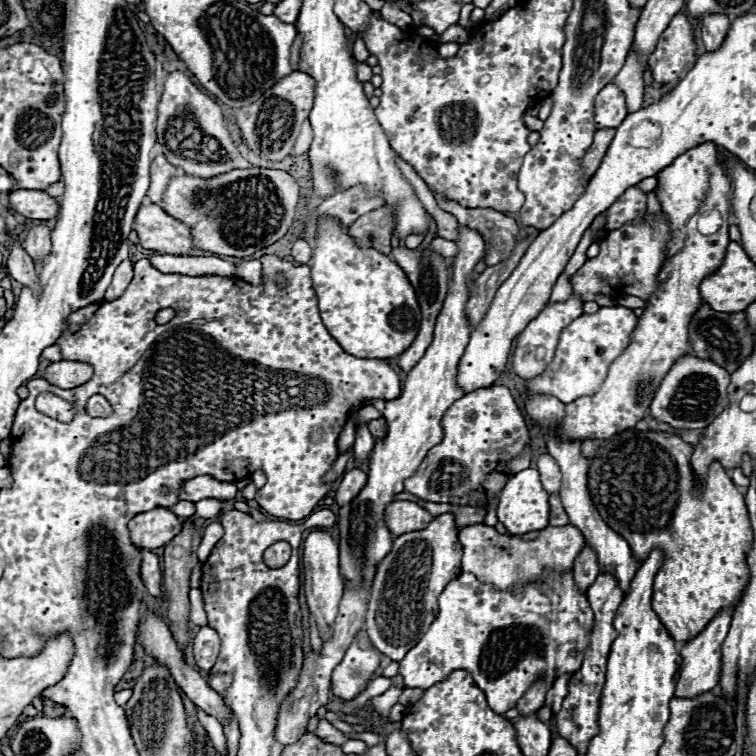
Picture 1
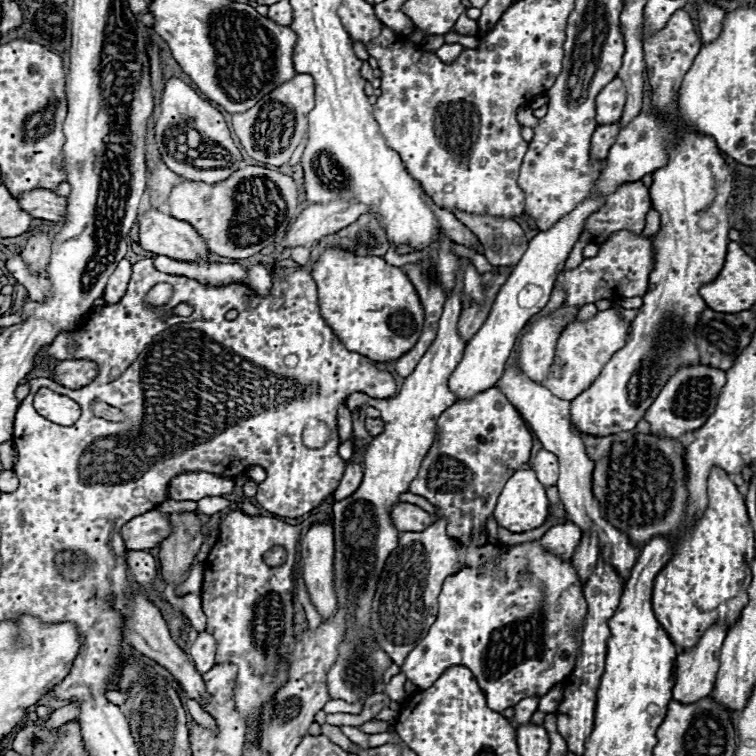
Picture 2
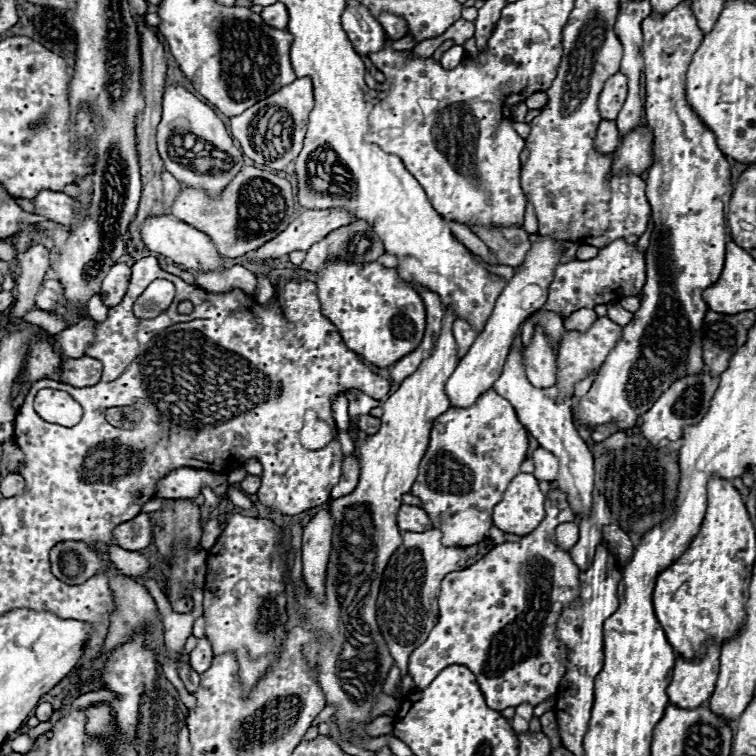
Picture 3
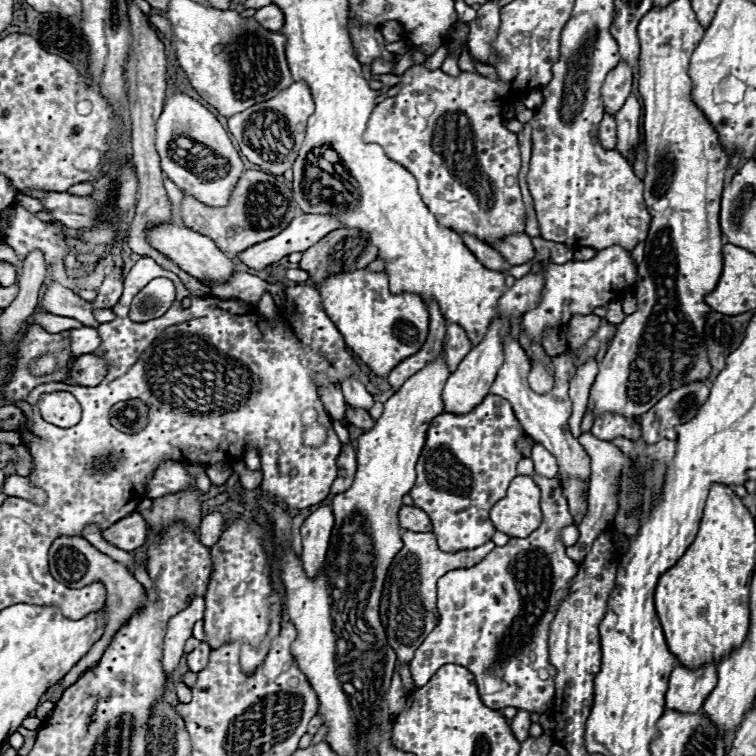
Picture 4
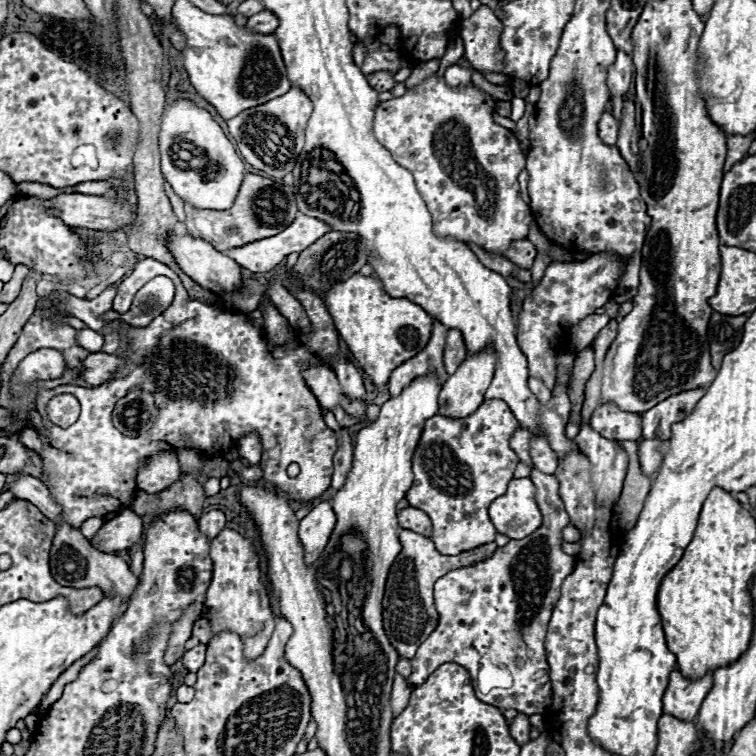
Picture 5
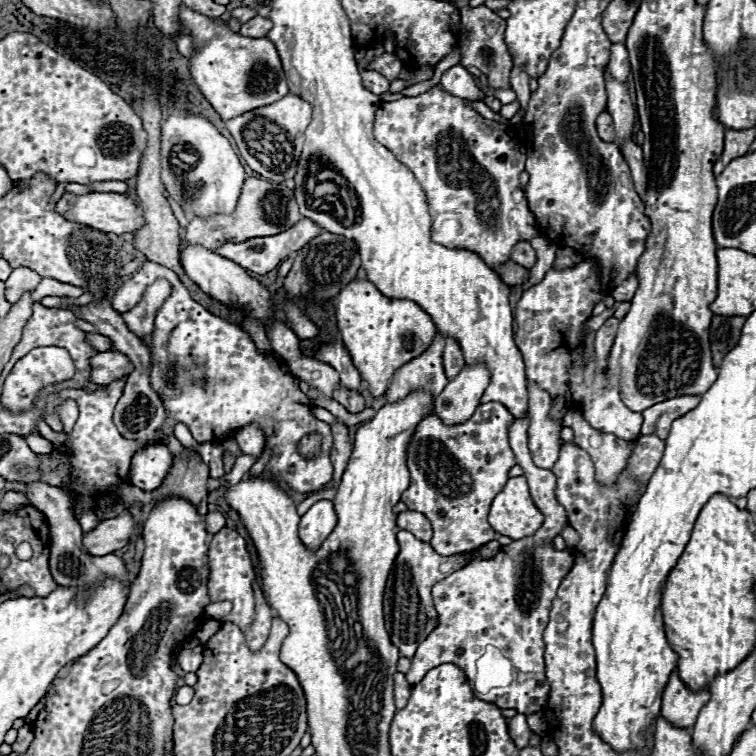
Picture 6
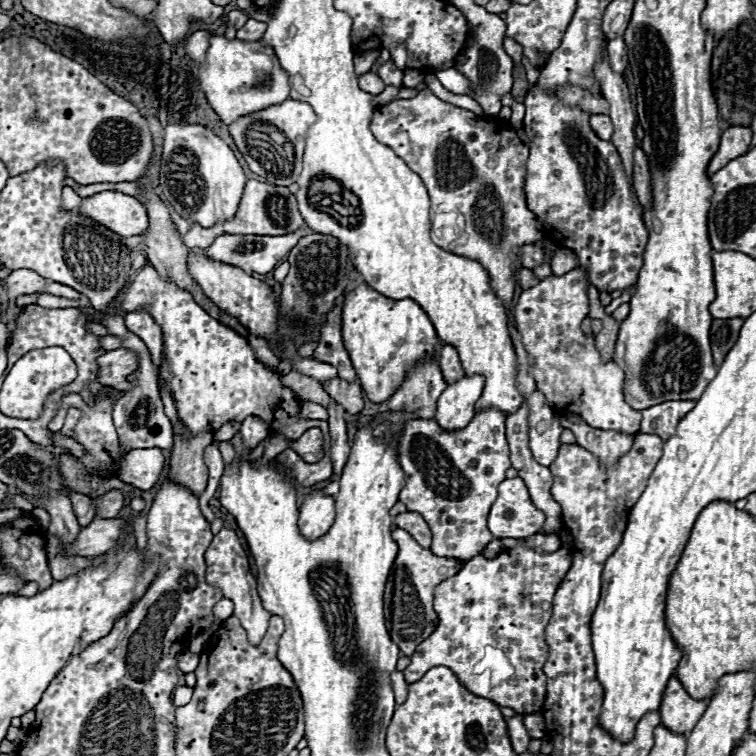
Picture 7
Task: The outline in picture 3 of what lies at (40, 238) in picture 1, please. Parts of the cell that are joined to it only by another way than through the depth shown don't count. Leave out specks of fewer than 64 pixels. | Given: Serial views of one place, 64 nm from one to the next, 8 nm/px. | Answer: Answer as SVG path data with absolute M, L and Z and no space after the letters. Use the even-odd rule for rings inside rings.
M34 244L18 256L18 264L22 268L22 276L16 278L18 296L12 304L10 318L22 318L26 312L34 308L36 290L50 268L50 250L42 244Z

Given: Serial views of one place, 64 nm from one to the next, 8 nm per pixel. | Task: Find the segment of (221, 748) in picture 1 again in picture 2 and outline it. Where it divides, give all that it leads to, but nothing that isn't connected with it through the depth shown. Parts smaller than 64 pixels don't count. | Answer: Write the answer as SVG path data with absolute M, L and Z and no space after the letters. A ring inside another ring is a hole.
M192 699L188 700L189 701L187 701L186 706L193 720L203 725L204 727L210 729L211 731L215 732L217 730L215 720L202 709L198 702Z

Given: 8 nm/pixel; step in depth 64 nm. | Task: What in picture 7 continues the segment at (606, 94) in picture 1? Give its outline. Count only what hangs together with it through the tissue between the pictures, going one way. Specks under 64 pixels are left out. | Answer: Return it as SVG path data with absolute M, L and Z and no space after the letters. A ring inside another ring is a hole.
M622 38L610 40L606 50L608 50L608 56L610 56L612 70L614 70L616 74L624 74L624 70L626 70L626 64L628 64L628 52L626 52L624 40L622 40Z

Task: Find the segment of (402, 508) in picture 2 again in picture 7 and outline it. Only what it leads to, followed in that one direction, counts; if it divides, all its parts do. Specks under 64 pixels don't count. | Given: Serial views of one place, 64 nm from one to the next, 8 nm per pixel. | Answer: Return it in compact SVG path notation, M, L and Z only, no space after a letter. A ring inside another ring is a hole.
M402 512L402 514L398 514L398 516L394 518L394 524L396 524L398 528L408 530L408 532L416 538L416 542L420 542L420 546L424 546L424 548L430 546L430 542L432 542L432 532L430 532L426 520L424 520L418 512Z

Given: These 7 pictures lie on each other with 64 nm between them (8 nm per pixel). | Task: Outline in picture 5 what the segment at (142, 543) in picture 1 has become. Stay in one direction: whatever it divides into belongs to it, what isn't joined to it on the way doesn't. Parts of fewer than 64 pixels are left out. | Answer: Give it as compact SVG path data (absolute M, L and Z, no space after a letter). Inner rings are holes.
M124 510L112 522L106 522L98 530L96 538L92 540L92 546L98 548L100 552L130 550L134 544L142 540L142 534L144 534L142 518L132 510Z

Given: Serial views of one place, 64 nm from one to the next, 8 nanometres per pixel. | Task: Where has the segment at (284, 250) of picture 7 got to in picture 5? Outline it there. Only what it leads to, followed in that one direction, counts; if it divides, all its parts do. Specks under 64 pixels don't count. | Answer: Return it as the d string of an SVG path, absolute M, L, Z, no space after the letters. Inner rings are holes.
M298 214L296 220L284 232L272 238L262 238L260 242L250 242L240 250L228 250L228 256L252 272L268 272L276 264L280 264L282 258L292 252L306 250L330 230L332 226L324 220Z

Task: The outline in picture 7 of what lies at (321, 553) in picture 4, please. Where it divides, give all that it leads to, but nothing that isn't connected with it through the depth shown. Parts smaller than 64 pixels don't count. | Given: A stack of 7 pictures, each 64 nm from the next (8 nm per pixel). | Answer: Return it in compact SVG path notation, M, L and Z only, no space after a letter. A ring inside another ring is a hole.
M314 490L310 494L306 494L304 498L304 506L300 510L300 534L306 540L318 540L320 536L324 536L330 526L334 524L334 498L332 496L324 496L322 490Z

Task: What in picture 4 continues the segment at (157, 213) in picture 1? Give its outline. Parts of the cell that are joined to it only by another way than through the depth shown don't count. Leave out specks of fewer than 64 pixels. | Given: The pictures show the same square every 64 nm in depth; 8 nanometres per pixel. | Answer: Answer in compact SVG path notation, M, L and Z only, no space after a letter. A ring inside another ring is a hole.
M164 222L164 224L158 224L148 232L148 242L152 248L160 250L162 254L168 254L168 258L172 258L172 262L176 262L182 270L188 270L188 274L192 274L194 278L200 278L200 280L228 280L234 272L234 264L232 260L220 252L216 248L216 244L208 238L208 236L202 236L186 226L178 226L176 222Z

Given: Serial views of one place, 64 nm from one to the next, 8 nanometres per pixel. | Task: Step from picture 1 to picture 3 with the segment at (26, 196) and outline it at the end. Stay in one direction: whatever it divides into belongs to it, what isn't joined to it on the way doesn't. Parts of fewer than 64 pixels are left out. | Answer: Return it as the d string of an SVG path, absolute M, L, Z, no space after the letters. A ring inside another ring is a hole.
M40 190L34 198L34 214L40 214L52 222L72 226L76 224L76 200L52 190Z

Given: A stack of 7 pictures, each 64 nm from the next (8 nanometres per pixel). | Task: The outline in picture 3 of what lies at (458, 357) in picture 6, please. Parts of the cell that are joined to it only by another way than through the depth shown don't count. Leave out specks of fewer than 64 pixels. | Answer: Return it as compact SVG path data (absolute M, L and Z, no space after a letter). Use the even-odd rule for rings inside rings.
M458 318L456 322L454 322L454 338L456 338L456 344L458 344L458 356L462 358L466 352L468 352L468 346L472 346L472 342L474 342L474 338L476 338L476 328L468 322L468 320L464 320L464 318Z

